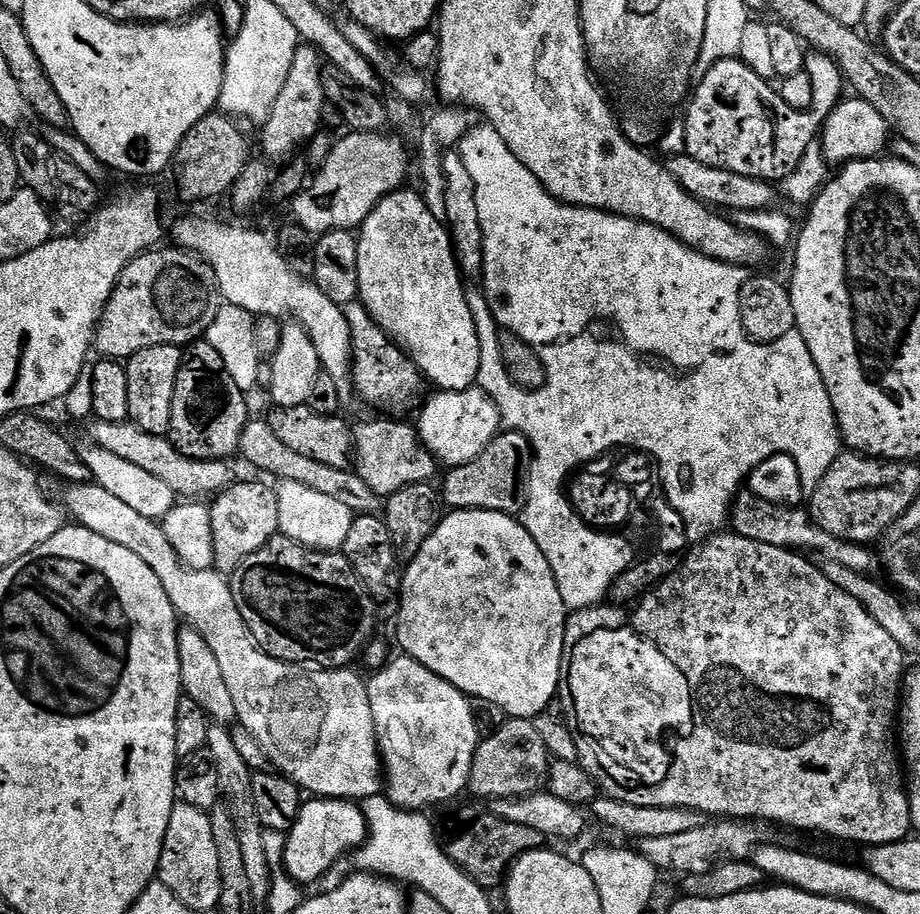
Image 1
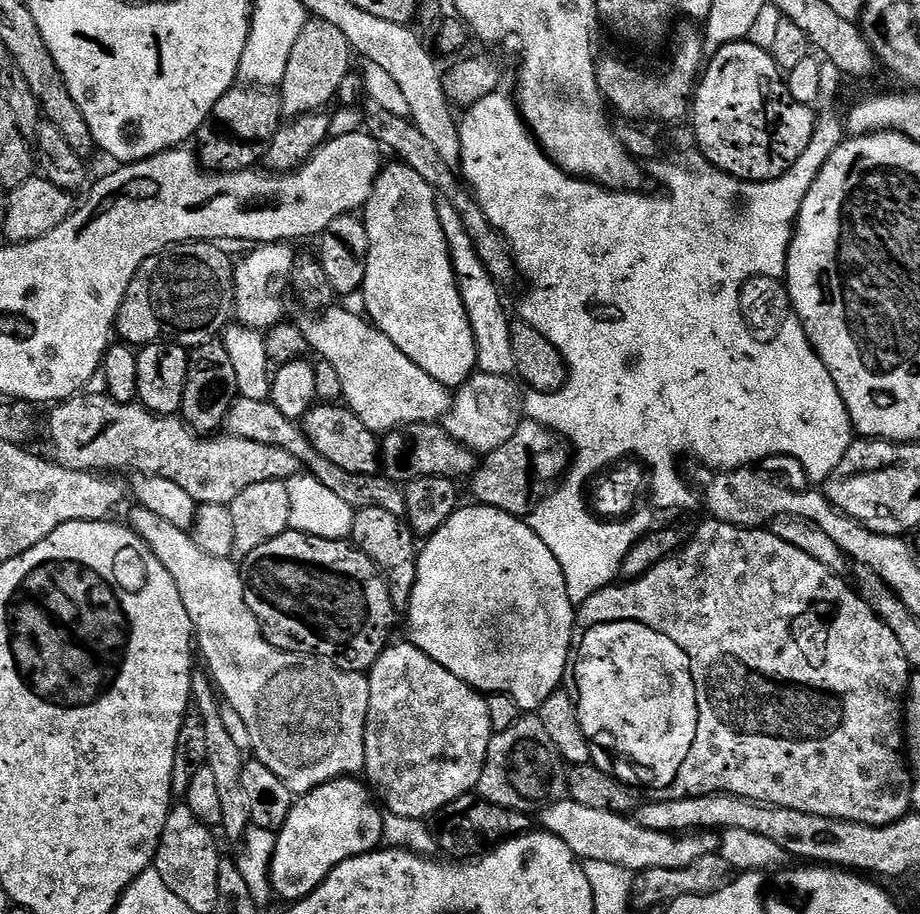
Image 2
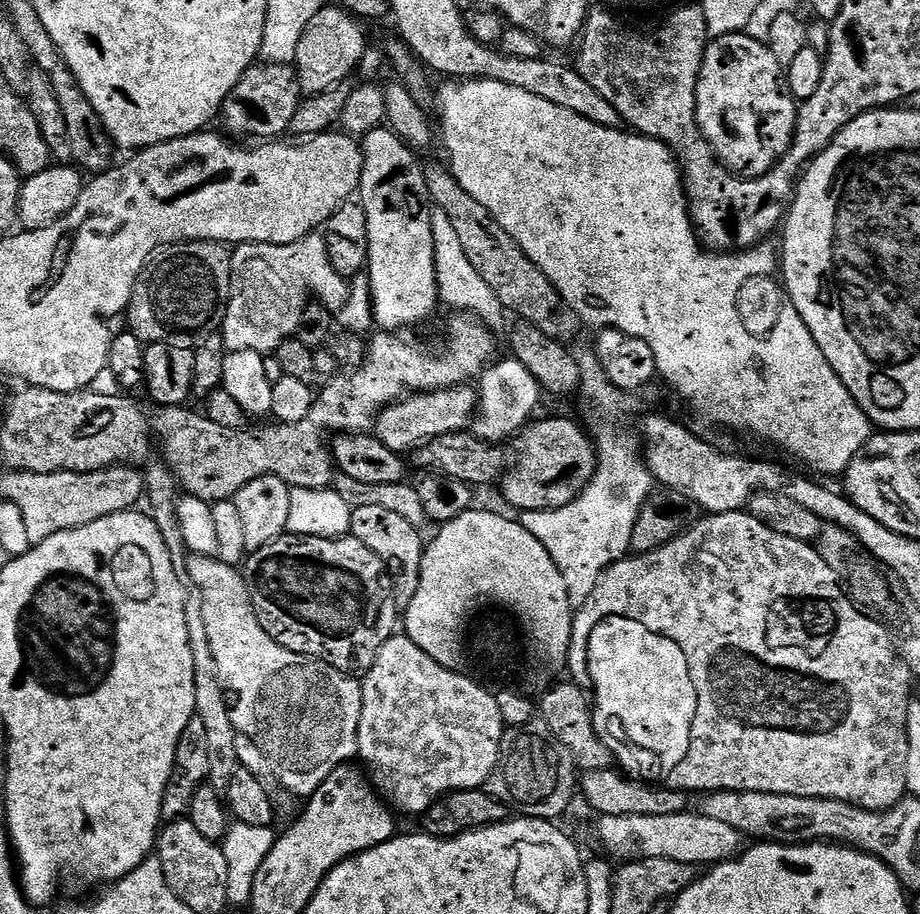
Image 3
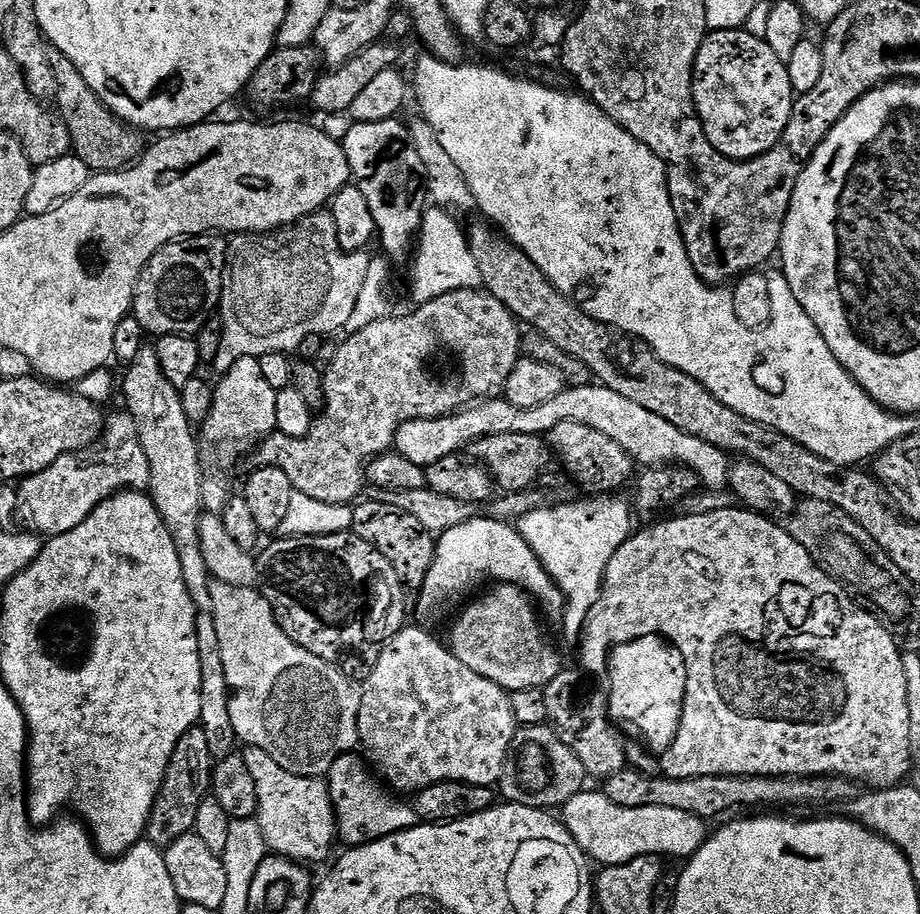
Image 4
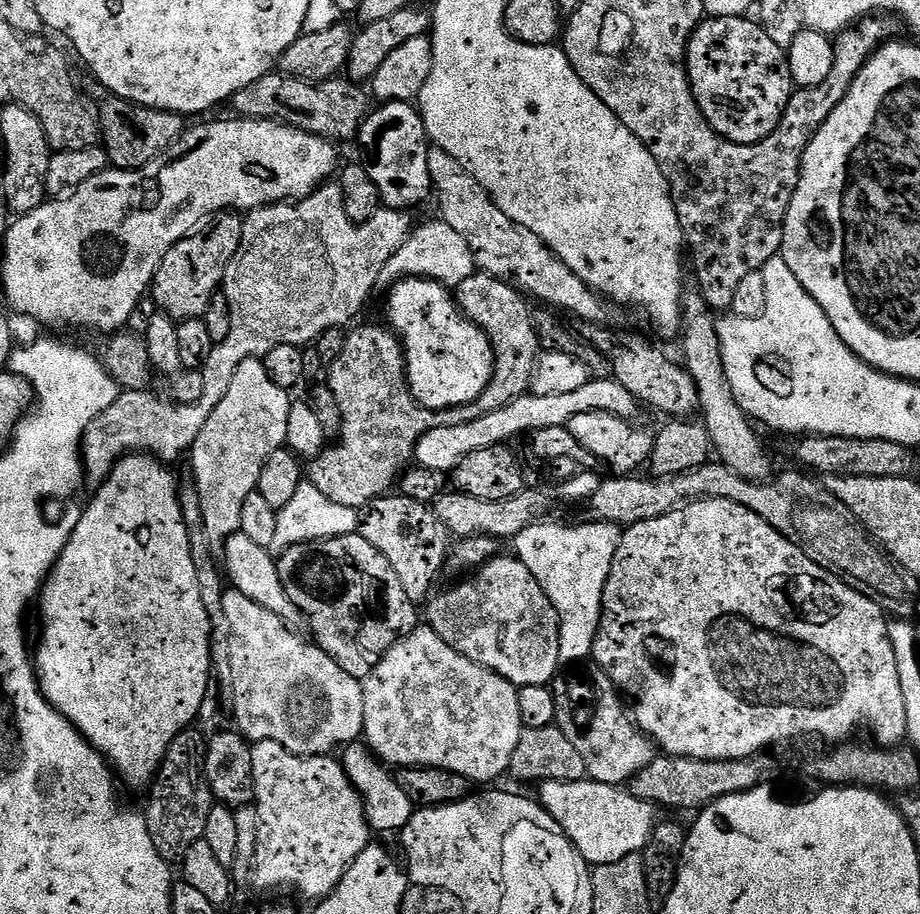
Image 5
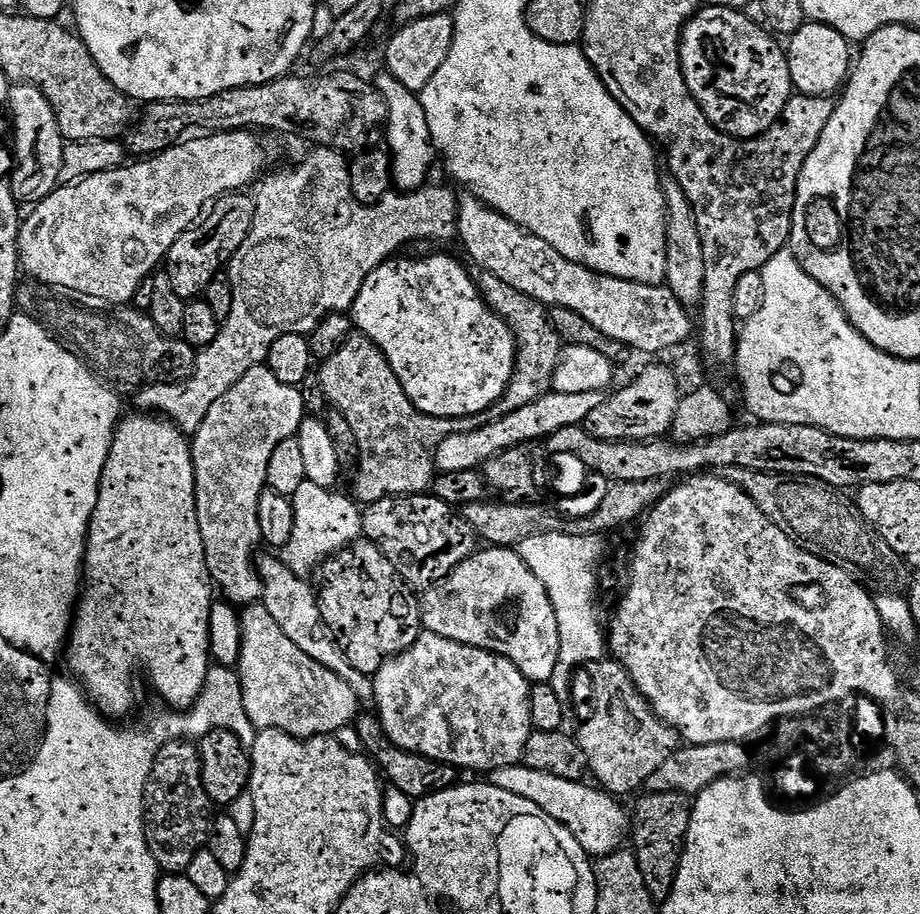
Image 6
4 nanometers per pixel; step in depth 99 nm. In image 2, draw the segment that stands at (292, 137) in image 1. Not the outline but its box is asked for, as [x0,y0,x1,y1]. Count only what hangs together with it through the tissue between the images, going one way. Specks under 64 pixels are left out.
[278,19,354,118]

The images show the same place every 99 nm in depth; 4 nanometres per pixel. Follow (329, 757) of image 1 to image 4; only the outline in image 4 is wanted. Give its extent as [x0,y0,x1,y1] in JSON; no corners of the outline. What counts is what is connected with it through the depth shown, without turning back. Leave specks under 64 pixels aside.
[210,582,360,777]

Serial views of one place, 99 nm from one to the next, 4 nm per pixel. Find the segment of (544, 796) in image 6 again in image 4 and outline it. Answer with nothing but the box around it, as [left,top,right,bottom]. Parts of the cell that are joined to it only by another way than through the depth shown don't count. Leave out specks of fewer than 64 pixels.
[562,790,710,866]

